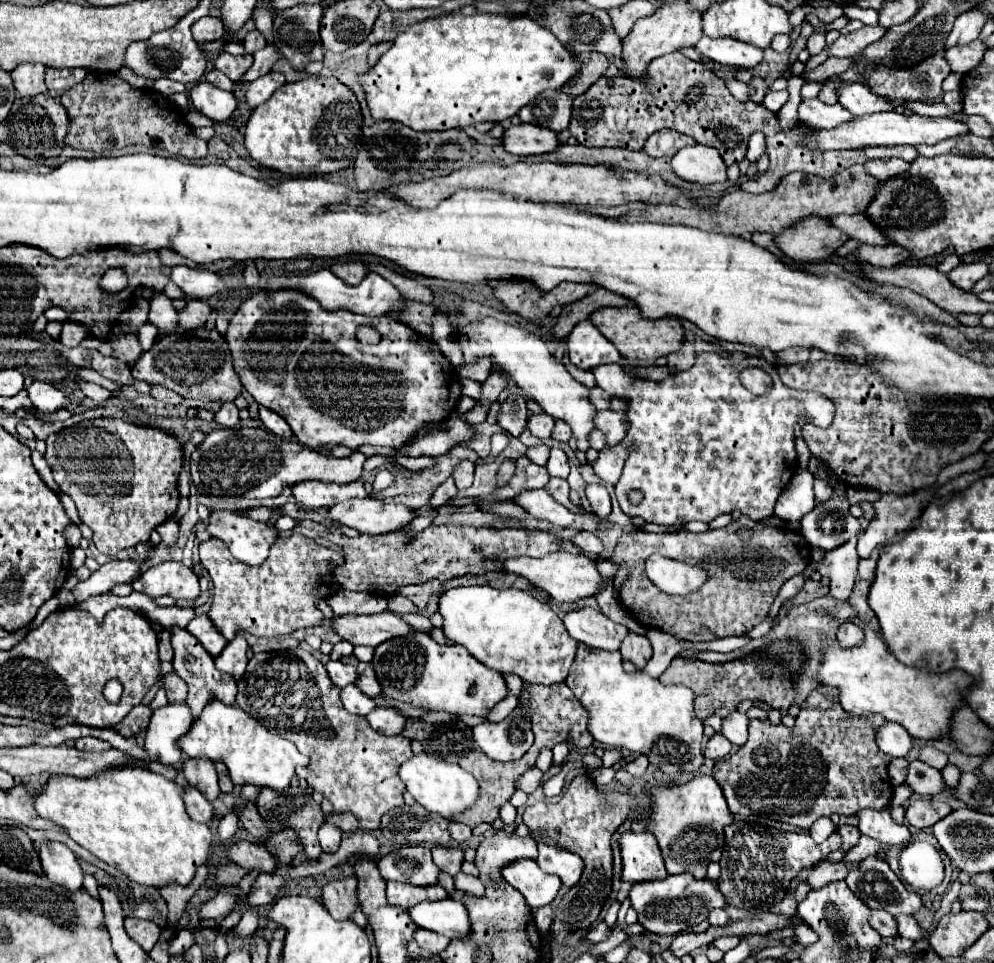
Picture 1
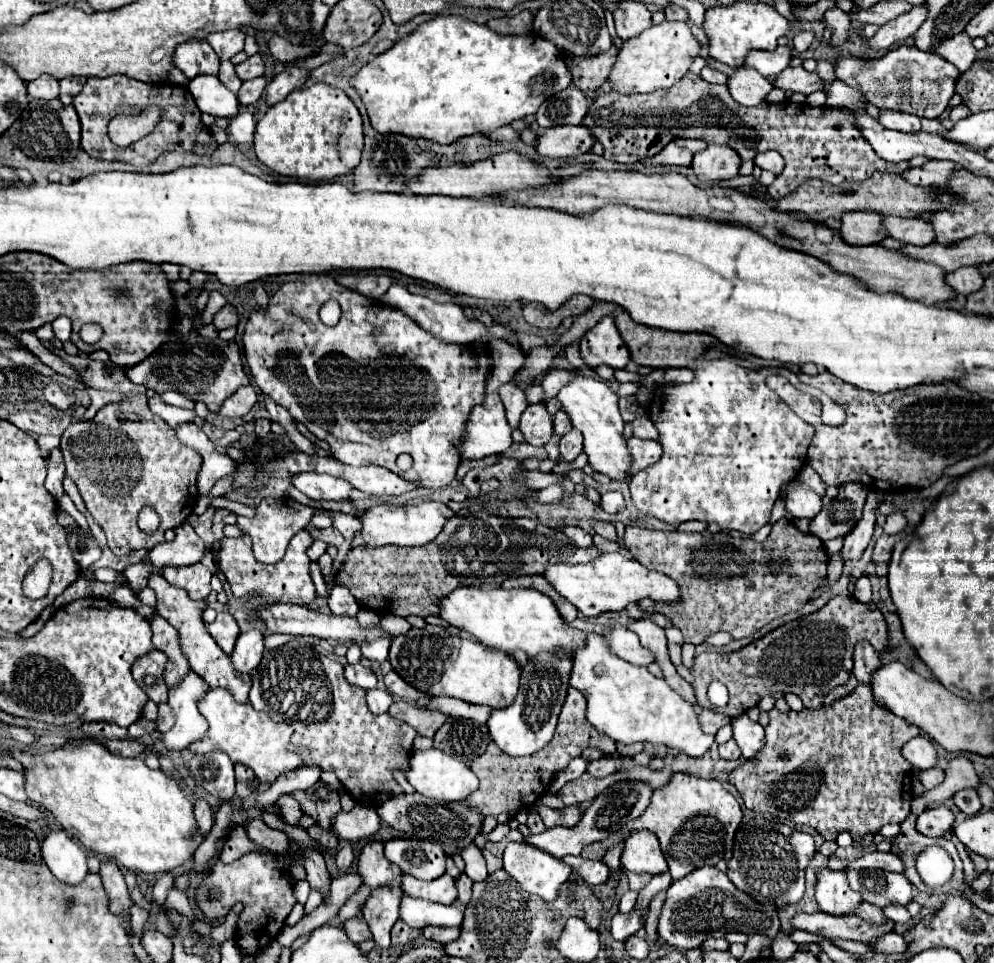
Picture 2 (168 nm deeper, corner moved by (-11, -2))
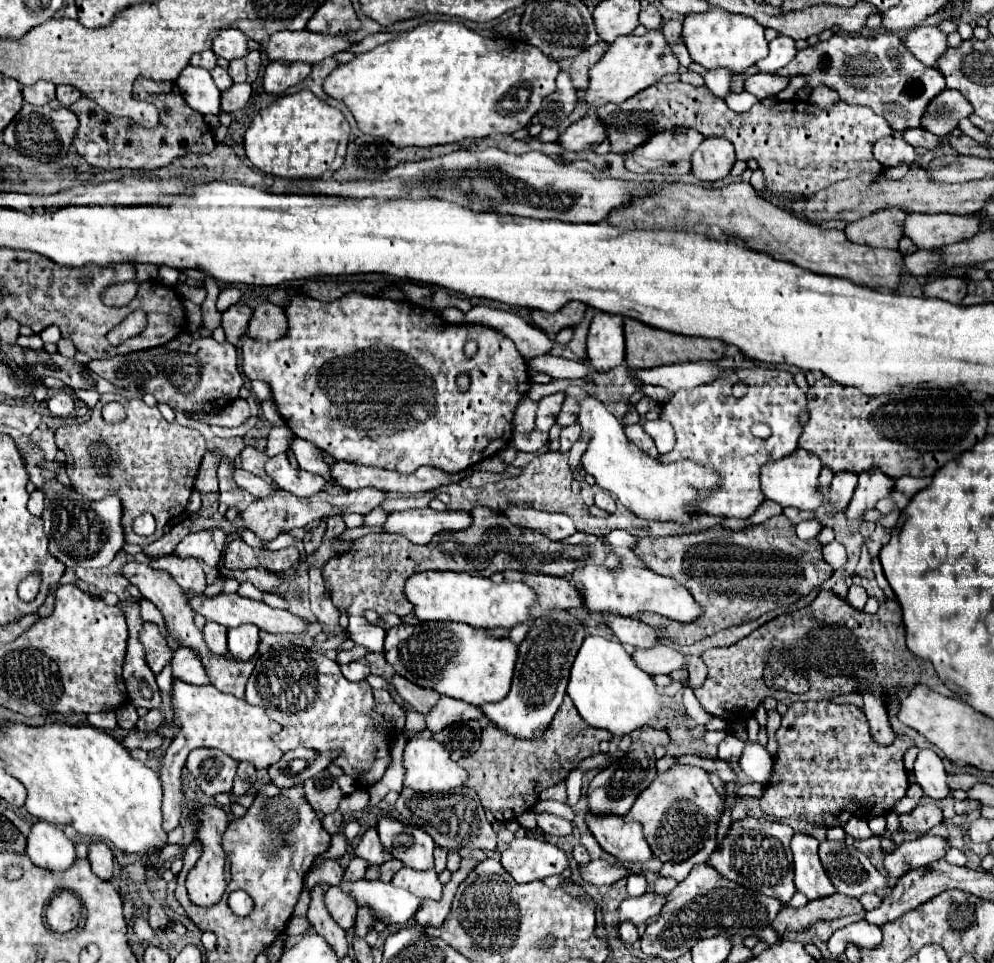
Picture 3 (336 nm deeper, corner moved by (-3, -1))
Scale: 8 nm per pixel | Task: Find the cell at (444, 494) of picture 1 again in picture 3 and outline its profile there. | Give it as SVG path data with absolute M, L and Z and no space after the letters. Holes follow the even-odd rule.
M429 507L393 511L385 523L387 533L405 535L417 545L431 543L433 535L441 531L463 531L467 527L471 527L471 515L467 511L433 511Z

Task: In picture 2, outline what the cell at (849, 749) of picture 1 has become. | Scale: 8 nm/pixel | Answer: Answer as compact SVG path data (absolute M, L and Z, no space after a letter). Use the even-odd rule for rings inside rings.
M859 682L851 694L835 700L833 704L821 706L819 710L807 710L805 708L801 712L781 714L779 710L773 708L769 712L769 724L765 726L765 746L763 746L763 750L755 758L745 760L743 766L739 766L733 772L729 772L729 782L739 790L745 808L749 808L753 812L761 812L761 814L767 814L767 816L773 816L773 818L779 818L783 822L791 822L791 824L797 824L797 826L805 826L807 824L807 826L815 828L825 840L835 840L839 832L847 830L851 834L853 842L857 842L857 840L863 840L869 834L877 834L881 826L885 826L885 824L899 824L899 822L903 822L909 816L909 812L911 812L911 798L913 798L911 776L909 774L911 774L913 766L901 756L901 746L907 740L911 740L913 736L919 736L919 728L907 724L905 720L901 720L899 716L891 714L889 710L877 708L875 702L873 702L873 696L871 696L871 686Z

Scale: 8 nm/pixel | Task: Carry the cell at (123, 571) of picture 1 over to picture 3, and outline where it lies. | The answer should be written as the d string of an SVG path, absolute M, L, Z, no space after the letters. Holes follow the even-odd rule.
M203 529L197 533L189 533L175 549L177 557L195 557L203 559L207 565L215 567L221 559L223 547L227 541L227 533L223 529Z

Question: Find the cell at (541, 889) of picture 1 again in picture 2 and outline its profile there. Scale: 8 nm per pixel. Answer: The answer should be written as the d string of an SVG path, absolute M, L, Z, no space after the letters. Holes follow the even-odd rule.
M523 842L507 844L503 852L503 870L515 878L523 890L533 892L547 902L559 896L563 884L571 876L571 868L567 864Z

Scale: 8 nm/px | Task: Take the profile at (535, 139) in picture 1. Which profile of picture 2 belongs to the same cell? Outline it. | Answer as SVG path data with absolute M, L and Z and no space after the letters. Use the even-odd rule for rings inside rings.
M559 126L547 128L547 134L537 138L537 154L549 158L579 156L591 150L595 138L585 126Z

